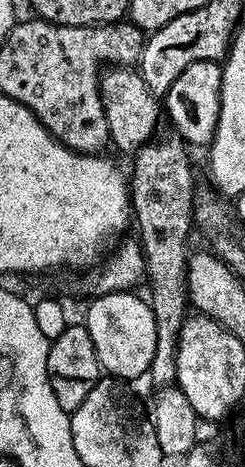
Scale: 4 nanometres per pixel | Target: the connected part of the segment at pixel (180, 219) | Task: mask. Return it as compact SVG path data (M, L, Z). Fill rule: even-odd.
M168 133L161 140L158 138L156 141L150 141L143 147L136 148L135 154L132 156L133 159L133 175L131 171L131 215L135 220L137 218L137 231L139 236L139 242L141 245L141 254L145 256L145 274L147 276L147 284L149 283L149 295L147 294L147 302L151 313L154 314L155 319L155 355L151 359L150 367L148 369L148 378L153 378L157 382L158 388L167 387L176 384L177 381L177 342L179 341L179 329L185 324L187 318L187 308L190 306L189 302L189 285L187 282L187 250L185 246L189 243L189 227L194 226L195 220L193 218L193 208L195 206L195 194L193 195L193 171L189 165L189 155L187 150L187 144L180 135L176 133Z

